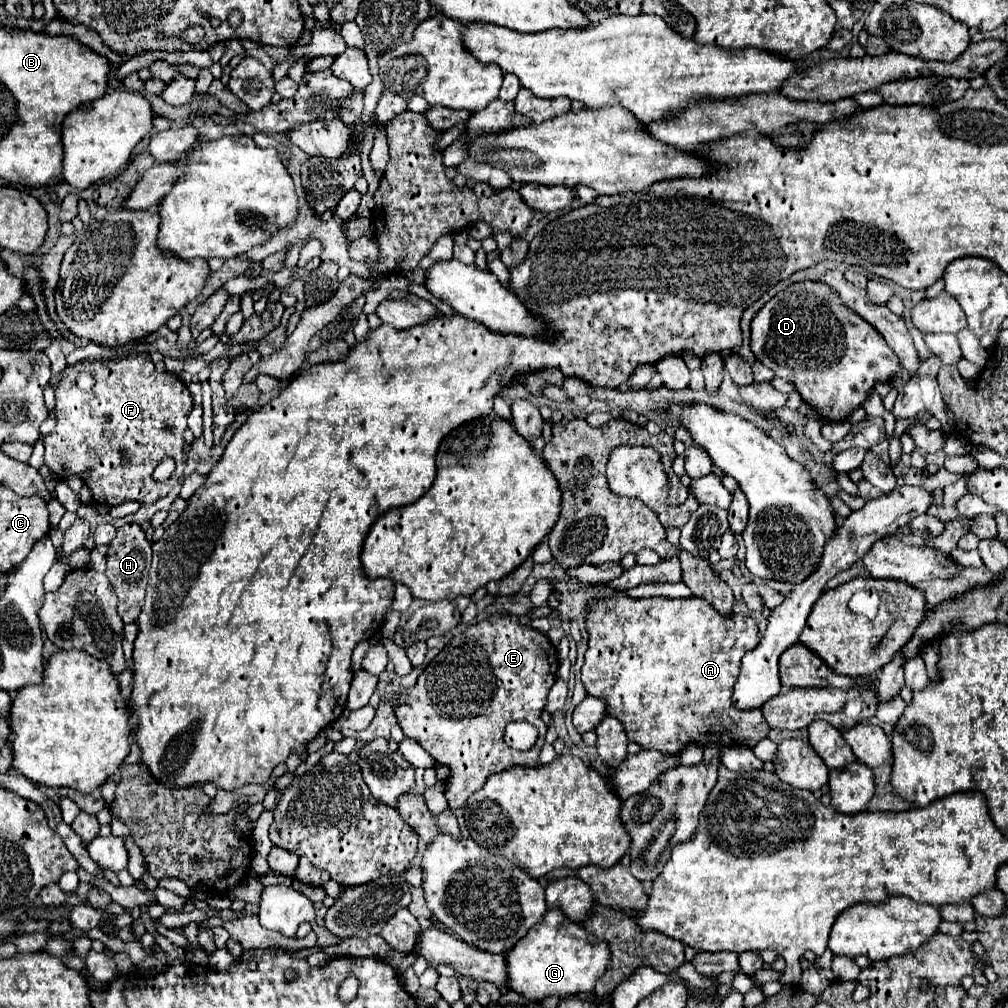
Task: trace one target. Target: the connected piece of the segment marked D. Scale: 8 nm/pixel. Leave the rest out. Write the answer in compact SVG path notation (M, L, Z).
M811 280L787 286L757 312L751 322L751 350L763 366L793 382L803 400L827 422L845 420L865 402L877 382L889 382L889 378L901 368L895 352L869 322L861 320L861 316L857 316L851 308L845 308L845 304L835 298L833 288Z

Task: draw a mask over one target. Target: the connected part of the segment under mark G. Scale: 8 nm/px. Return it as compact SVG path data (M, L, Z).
M557 908L545 912L543 920L535 924L509 952L507 962L507 986L505 990L539 1004L549 996L573 996L579 992L593 992L593 986L609 964L609 946L585 932L579 924L569 922Z

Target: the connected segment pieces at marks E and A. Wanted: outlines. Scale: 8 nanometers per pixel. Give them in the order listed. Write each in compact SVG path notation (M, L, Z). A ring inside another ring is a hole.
M495 616L453 636L425 666L417 684L399 694L395 718L405 736L419 742L435 762L449 766L453 772L445 792L451 808L461 808L491 774L517 764L539 764L539 750L547 732L541 710L557 670L557 650L545 634L531 626L519 626L517 616ZM521 720L539 730L535 746L527 752L513 750L503 742L505 726Z
M615 592L611 598L599 600L593 604L589 618L587 618L587 630L589 630L589 650L585 652L585 664L581 668L581 680L583 686L587 690L589 696L595 696L599 700L603 700L607 704L607 712L611 716L615 716L617 720L623 722L625 726L625 734L631 742L637 742L641 748L649 750L655 748L661 754L679 754L685 746L689 744L697 744L697 746L747 746L747 748L755 748L759 740L767 738L769 734L769 724L763 718L761 708L755 710L737 710L737 706L731 700L733 694L733 684L739 676L739 666L741 666L741 658L745 652L753 650L759 644L759 628L755 618L751 616L743 616L743 614L731 614L731 616L721 616L707 600L703 598L687 598L687 600L673 600L673 598L663 598L663 596L653 596L653 598L629 598L625 596L625 592Z

